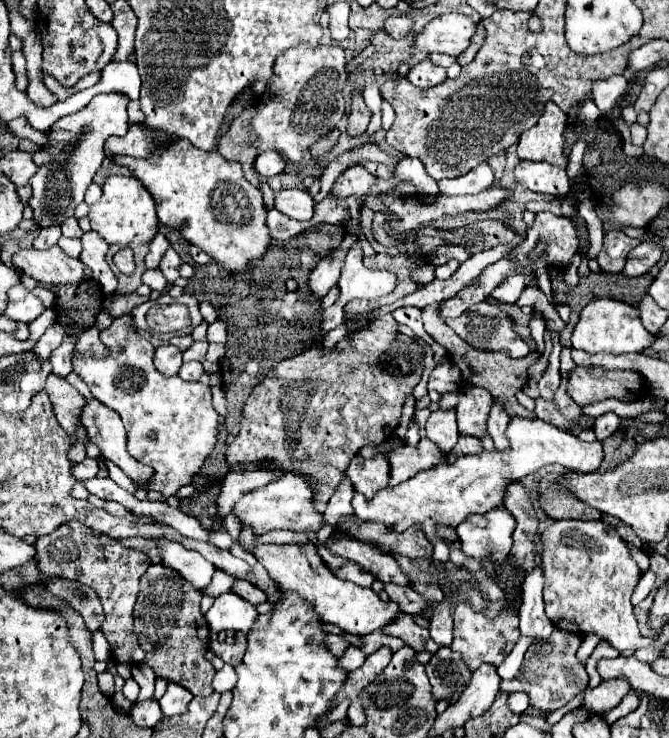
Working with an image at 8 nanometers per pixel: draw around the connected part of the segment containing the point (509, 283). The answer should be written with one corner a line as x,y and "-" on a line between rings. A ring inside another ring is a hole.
517,273
517,275
511,275
509,279
505,279
493,293
491,297
501,301
501,303
515,303
519,299
519,295
523,293
525,289
525,275
523,273

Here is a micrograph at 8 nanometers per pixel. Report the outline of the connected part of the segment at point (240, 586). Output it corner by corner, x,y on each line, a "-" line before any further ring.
237,581
235,587
233,587
233,591
235,591
239,597
247,599
249,603
253,603
253,605
261,605
261,603
267,601
265,591
261,591
259,587
255,587
255,585
249,583
249,581

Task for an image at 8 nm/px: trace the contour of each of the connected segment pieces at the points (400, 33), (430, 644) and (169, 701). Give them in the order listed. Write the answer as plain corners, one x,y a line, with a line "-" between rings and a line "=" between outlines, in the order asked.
391,15
391,17
385,21
385,29
389,31
389,35
391,35
393,39
405,37
407,33
411,33
411,27
413,27
413,21
407,19
407,17
395,17
395,15
=
399,613
391,623
387,623
383,629
383,633
387,635
395,635
401,637
409,647
413,647
415,651
429,651
435,653
439,649
439,645
431,639
429,629
427,627
419,627
411,615
407,613
=
169,683
165,695
159,699
159,707
161,707
161,711
163,711
165,717
171,717
171,715
185,713
191,699
193,699
191,691
187,691
187,689
181,687
181,685

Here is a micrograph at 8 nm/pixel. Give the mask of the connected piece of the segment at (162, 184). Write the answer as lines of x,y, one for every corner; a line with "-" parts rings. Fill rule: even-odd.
177,139
169,149
159,155
149,155
147,159
115,157
117,163
127,165
137,179
151,191
157,203
157,217
163,225
177,229
189,243
203,249
215,263
221,263
233,273
241,273
247,265
259,261
271,247
271,233
267,227
267,209
263,203
263,193
259,187
245,179
243,167
237,161
227,161
219,151
203,151
193,147
185,139

